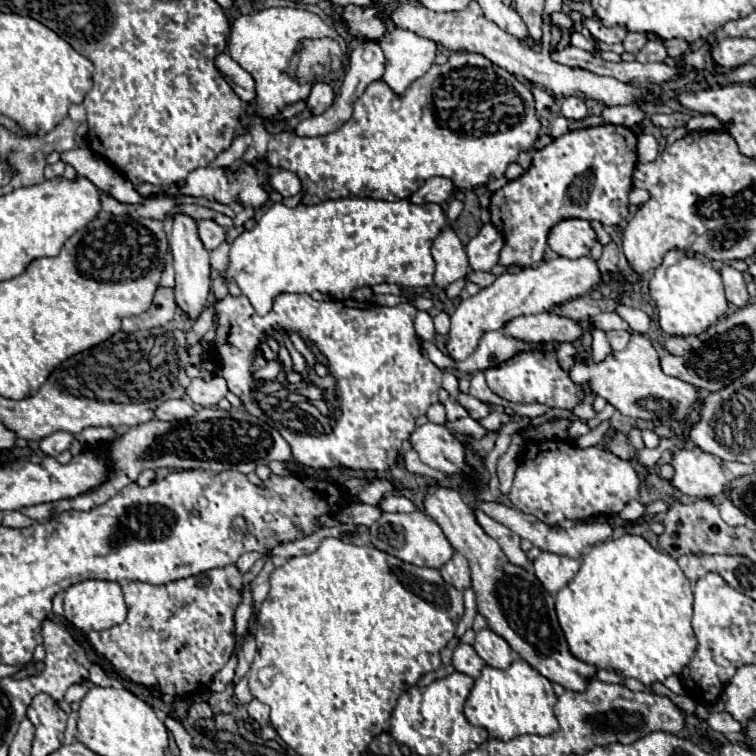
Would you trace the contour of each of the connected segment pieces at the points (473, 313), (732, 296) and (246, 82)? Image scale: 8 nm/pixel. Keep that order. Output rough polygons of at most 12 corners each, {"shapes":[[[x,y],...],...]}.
{"shapes":[[[591,255],[555,257],[459,303],[447,351],[463,361],[485,331],[587,295]],[[725,263],[723,277],[729,303],[745,307],[749,295],[743,273]],[[227,53],[215,65],[243,103],[255,97],[253,77]]]}

